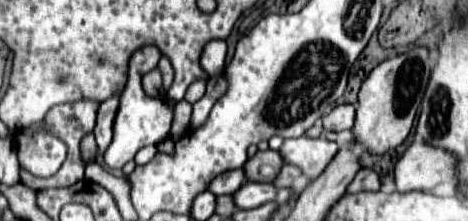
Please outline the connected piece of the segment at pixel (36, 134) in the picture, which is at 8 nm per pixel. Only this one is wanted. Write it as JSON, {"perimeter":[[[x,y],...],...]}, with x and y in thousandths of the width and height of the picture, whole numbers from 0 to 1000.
{"perimeter":[[[77,561],[34,606],[38,724],[43,751],[68,778],[73,796],[103,805],[120,787],[124,760],[132,751],[141,715],[141,661],[132,661],[132,633],[103,606],[85,570],[90,561]]]}

